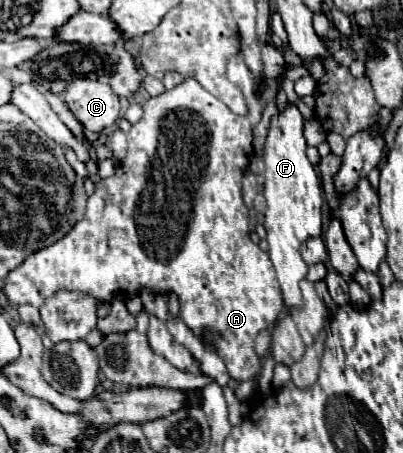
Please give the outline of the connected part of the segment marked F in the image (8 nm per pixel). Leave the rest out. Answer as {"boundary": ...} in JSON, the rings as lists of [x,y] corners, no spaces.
{"boundary":[[[289,106],[283,114],[273,116],[265,142],[265,230],[269,242],[269,258],[281,284],[283,302],[287,308],[301,308],[299,282],[307,276],[307,264],[301,258],[299,246],[313,236],[321,236],[321,206],[323,190],[313,164],[307,160],[307,144],[303,138],[303,118],[297,106]]]}

